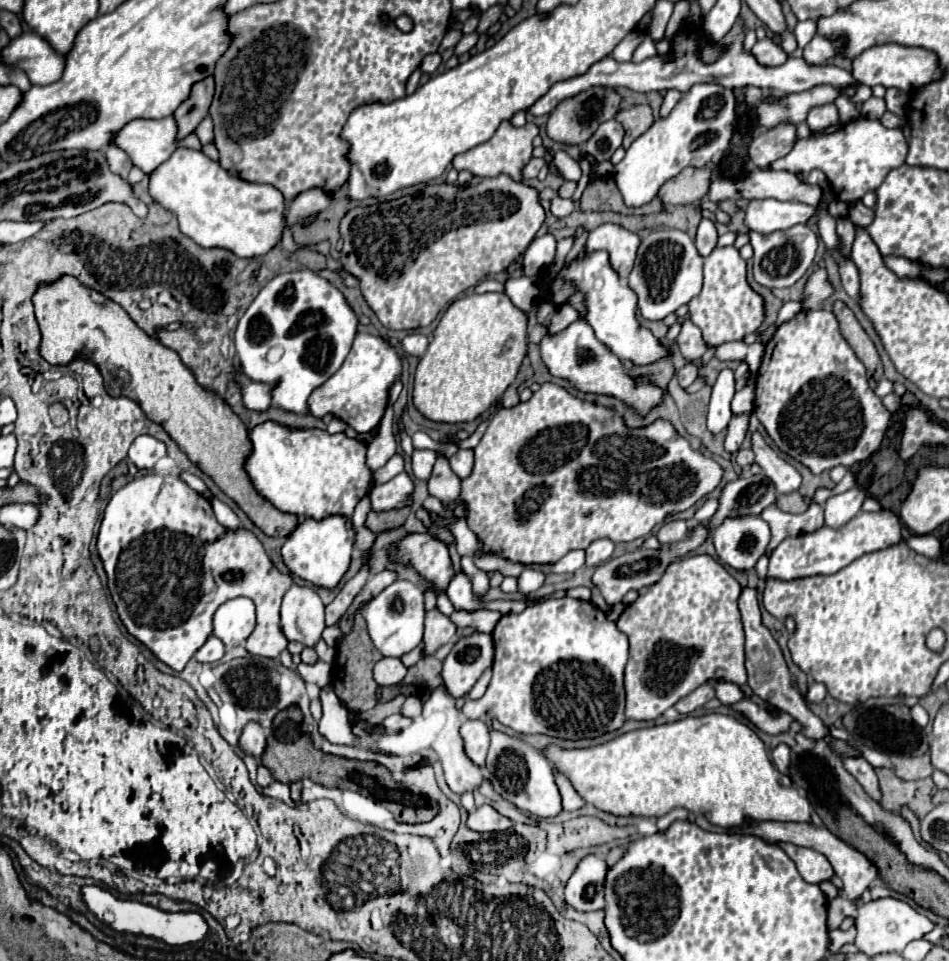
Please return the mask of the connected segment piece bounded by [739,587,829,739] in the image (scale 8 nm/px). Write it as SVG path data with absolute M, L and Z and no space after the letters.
M745 587L741 591L739 597L739 609L741 609L741 617L743 617L743 627L745 627L745 667L747 667L747 675L749 681L747 685L751 687L751 691L761 697L763 701L775 705L781 711L787 711L793 719L797 719L803 725L803 733L809 739L821 739L825 735L829 735L829 729L823 725L823 721L805 705L805 701L801 699L801 695L797 693L795 685L791 683L791 673L789 667L783 659L781 647L777 645L777 641L773 639L773 635L769 633L769 629L761 623L761 611L759 611L759 603L757 603L757 591L751 587Z

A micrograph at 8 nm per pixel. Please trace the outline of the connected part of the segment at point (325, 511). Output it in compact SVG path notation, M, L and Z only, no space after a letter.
M265 421L249 429L249 441L251 441L251 453L245 459L245 471L253 487L259 491L259 495L285 513L311 519L323 519L329 515L351 517L359 499L373 485L371 471L365 465L367 445L347 437L345 433L329 435L323 429L291 429L279 425L277 421Z

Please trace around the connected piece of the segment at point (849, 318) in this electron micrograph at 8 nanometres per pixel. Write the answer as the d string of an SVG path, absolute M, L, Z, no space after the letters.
M835 301L833 303L833 313L839 321L841 333L845 337L845 341L853 347L855 355L863 361L863 365L867 367L867 375L869 375L869 385L875 389L879 383L879 377L883 375L883 365L879 359L879 353L871 341L871 337L865 333L865 329L859 325L859 321L855 319L853 311L843 303L843 301Z

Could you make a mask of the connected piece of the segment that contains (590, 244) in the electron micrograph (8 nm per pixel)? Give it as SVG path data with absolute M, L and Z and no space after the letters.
M605 223L589 233L585 241L585 255L605 249L609 253L611 267L619 273L621 279L627 279L637 255L637 247L639 247L637 233L627 231L613 223Z

